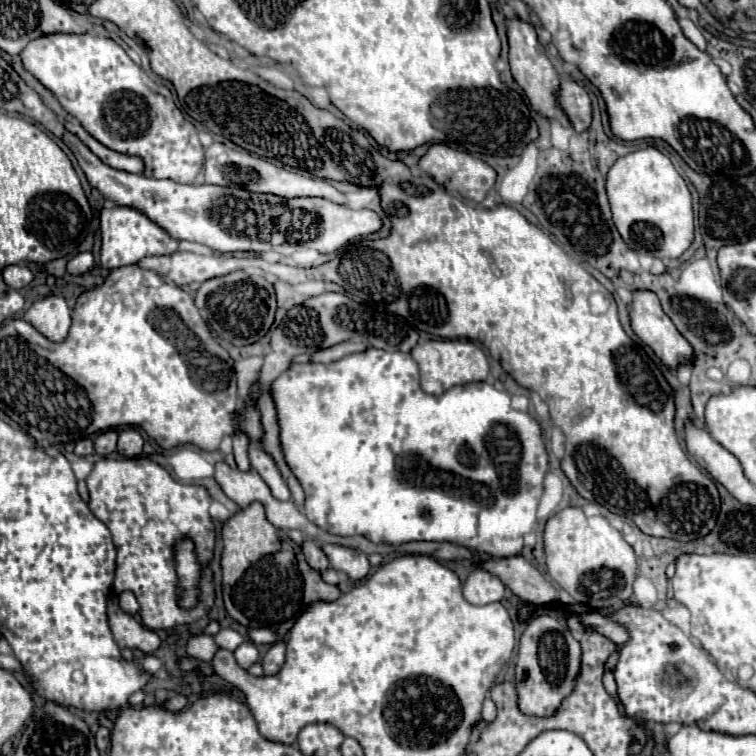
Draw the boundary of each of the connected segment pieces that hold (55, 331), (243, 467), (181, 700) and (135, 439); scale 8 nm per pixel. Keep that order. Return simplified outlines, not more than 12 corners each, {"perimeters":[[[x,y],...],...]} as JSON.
{"perimeters":[[[61,296],[35,302],[25,312],[47,340],[63,342],[71,310]],[[233,434],[233,454],[241,472],[251,470],[247,458],[249,438]],[[183,694],[171,696],[163,706],[171,712],[179,712],[187,706]],[[135,428],[119,432],[117,452],[125,458],[141,456],[143,438]]]}

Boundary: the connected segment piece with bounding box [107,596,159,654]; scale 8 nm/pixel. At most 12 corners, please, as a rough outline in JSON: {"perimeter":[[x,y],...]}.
{"perimeter":[[115,596],[107,618],[119,648],[151,654],[157,634],[123,612]]}

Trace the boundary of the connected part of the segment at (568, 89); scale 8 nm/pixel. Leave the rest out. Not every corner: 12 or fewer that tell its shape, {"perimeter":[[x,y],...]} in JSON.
{"perimeter":[[571,78],[557,102],[577,132],[589,128],[591,100]]}

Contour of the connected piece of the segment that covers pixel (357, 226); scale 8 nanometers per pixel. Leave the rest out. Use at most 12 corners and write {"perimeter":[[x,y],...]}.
{"perimeter":[[325,198],[282,200],[290,209],[321,216],[321,254],[381,230],[373,210],[351,210]]}

